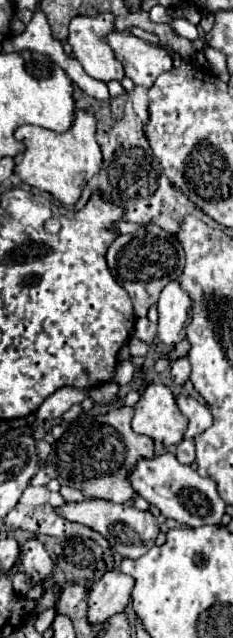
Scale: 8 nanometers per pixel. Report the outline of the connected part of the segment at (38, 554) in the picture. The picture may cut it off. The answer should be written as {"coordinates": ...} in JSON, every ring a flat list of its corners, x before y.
{"coordinates":[[27,540,21,548,21,564,25,568,25,574,29,576,31,584,45,584,51,578,53,572,53,560,45,552,43,544,39,540]]}

